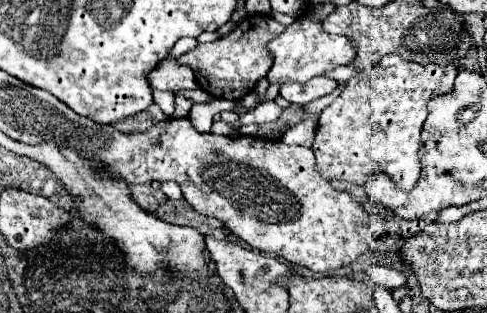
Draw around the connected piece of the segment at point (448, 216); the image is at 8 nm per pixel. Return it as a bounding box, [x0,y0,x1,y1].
[438,203,470,223]

